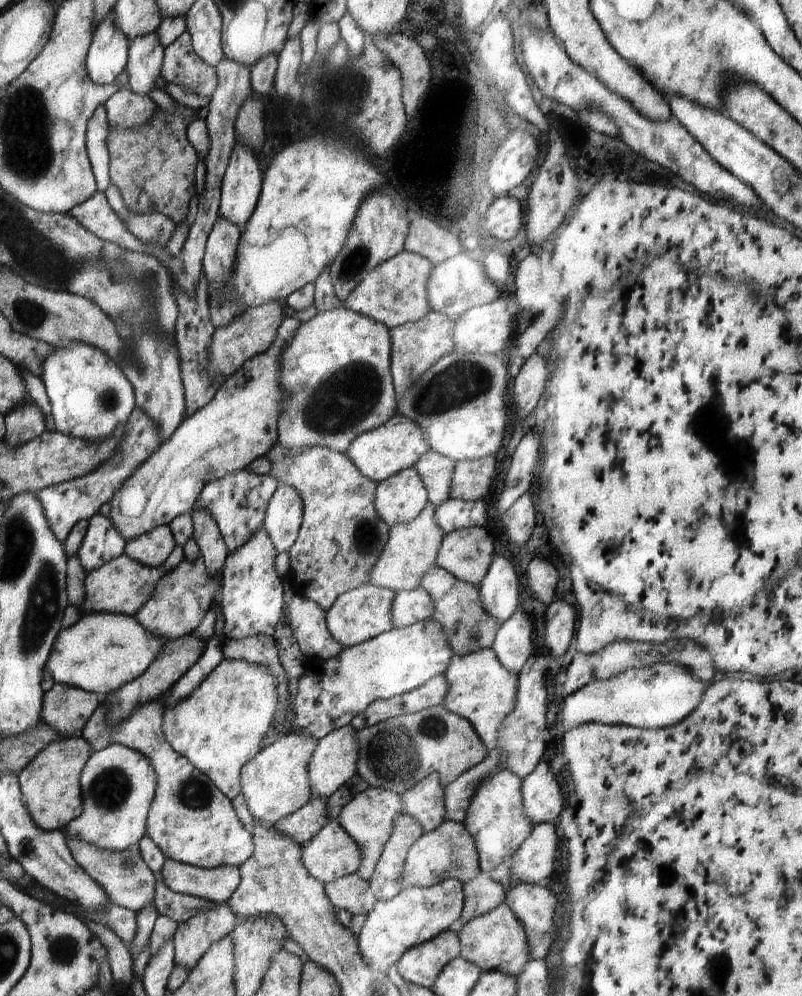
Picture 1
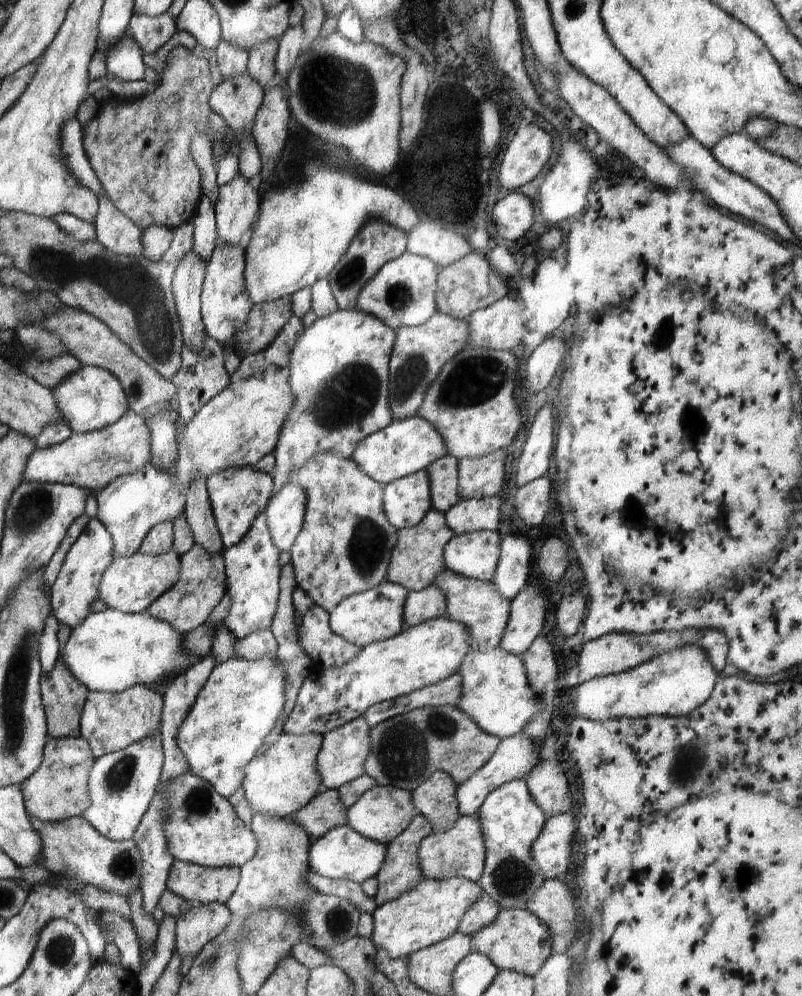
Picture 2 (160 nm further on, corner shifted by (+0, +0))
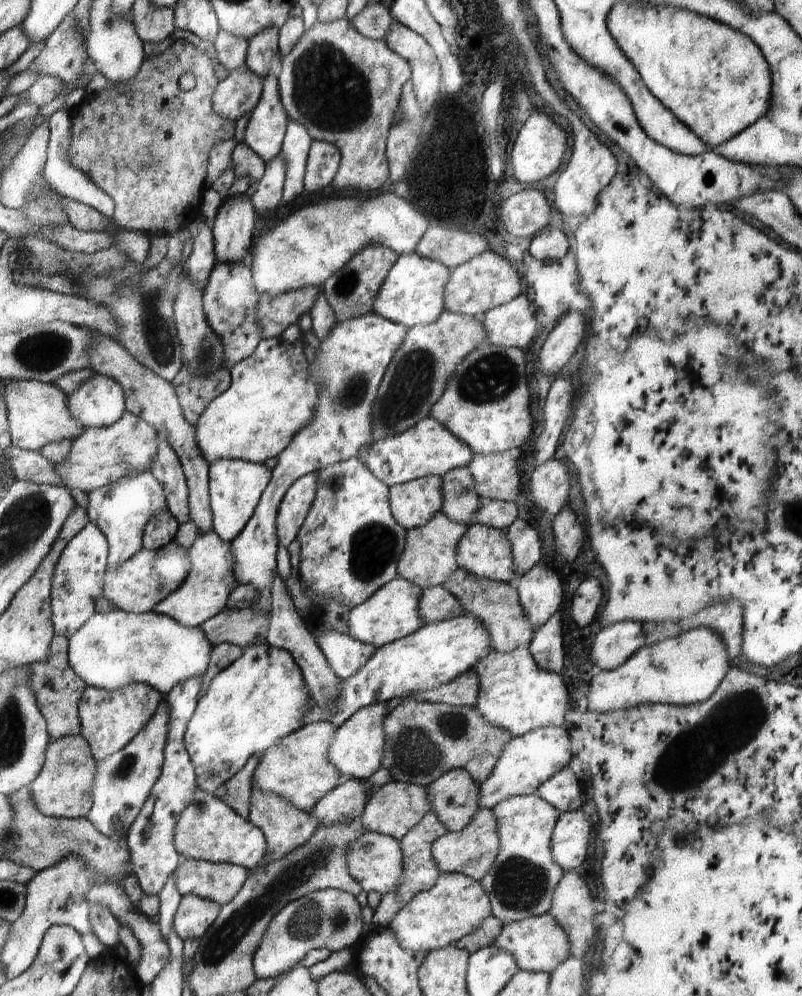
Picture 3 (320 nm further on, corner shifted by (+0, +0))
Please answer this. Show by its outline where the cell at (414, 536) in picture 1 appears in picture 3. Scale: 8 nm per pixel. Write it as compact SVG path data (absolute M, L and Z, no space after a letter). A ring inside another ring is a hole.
M442 510L424 527L407 530L406 547L399 561L399 577L406 578L412 584L419 585L423 590L445 583L457 569L456 548L459 541L470 530L470 526L446 517Z

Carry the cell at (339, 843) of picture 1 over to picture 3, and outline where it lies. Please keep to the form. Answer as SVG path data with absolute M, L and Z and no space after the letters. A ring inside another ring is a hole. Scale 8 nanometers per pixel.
M362 831L351 848L347 849L347 868L364 891L379 892L382 895L400 887L406 871L406 858L403 856L400 841L394 837Z

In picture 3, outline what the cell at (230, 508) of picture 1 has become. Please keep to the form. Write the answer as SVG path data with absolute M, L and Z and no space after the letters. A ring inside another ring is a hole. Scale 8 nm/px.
M232 458L210 463L210 498L214 514L214 531L228 543L247 527L256 506L271 480L271 470L264 464Z

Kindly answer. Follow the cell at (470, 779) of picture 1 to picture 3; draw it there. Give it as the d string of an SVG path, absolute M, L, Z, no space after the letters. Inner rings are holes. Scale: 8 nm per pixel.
M550 725L530 731L526 735L515 737L503 748L502 758L495 764L492 774L479 784L479 808L493 809L510 797L536 794L539 788L558 775L564 766L572 760L570 752L571 738L568 738L564 727Z

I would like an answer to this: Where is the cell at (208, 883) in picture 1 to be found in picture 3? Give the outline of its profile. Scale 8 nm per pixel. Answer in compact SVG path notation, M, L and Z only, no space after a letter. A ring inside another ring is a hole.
M179 854L174 870L176 888L181 896L192 895L229 905L239 895L250 874L242 866L210 863Z

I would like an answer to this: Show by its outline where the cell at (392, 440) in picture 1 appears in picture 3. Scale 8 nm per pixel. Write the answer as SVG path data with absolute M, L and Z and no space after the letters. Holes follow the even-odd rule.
M429 416L427 419L420 420L416 427L408 431L376 440L376 442L372 441L368 444L368 453L361 459L375 477L390 487L427 475L442 479L442 476L448 475L449 471L467 468L474 457L475 452L468 448L468 444L464 444L450 429Z

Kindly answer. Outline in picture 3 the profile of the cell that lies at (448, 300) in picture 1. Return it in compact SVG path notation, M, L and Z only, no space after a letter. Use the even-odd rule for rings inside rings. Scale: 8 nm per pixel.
M494 251L474 256L468 262L452 268L450 274L451 279L448 280L444 292L448 312L481 318L486 311L514 300L522 292L516 268L506 257Z

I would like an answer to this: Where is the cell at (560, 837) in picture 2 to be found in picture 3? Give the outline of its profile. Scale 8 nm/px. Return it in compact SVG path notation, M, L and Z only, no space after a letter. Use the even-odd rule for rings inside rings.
M581 809L560 814L551 838L551 853L565 872L573 871L586 860L592 827Z

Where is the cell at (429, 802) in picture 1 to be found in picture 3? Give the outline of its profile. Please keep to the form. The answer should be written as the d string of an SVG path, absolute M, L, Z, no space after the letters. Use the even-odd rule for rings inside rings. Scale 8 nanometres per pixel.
M464 770L444 772L426 788L434 805L434 814L447 831L463 831L479 813L479 784Z

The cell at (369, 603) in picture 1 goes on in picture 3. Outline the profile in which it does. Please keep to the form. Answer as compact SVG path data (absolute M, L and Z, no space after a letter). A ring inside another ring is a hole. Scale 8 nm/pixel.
M398 576L391 583L380 588L367 602L350 609L347 619L348 635L352 639L378 648L395 643L396 640L404 639L404 636L420 631L420 628L423 628L426 623L419 612L422 595L423 589L419 585L412 584L406 578Z

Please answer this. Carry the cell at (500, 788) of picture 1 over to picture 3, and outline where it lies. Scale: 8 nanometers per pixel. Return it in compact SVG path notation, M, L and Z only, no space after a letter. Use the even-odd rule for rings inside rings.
M538 794L522 795L507 798L498 803L493 809L499 821L499 840L502 850L487 874L480 880L484 892L491 900L492 915L504 925L527 919L529 916L538 916L551 910L555 888L560 879L566 874L565 870L555 861L551 853L551 838L558 823L560 812Z

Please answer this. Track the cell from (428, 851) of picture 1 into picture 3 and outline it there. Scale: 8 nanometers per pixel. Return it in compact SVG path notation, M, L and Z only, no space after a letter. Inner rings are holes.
M481 808L468 827L463 831L454 833L447 831L434 843L431 852L435 856L436 864L441 873L463 873L476 881L483 877L494 866L499 852L502 850L502 842L499 840L499 821L492 809Z

